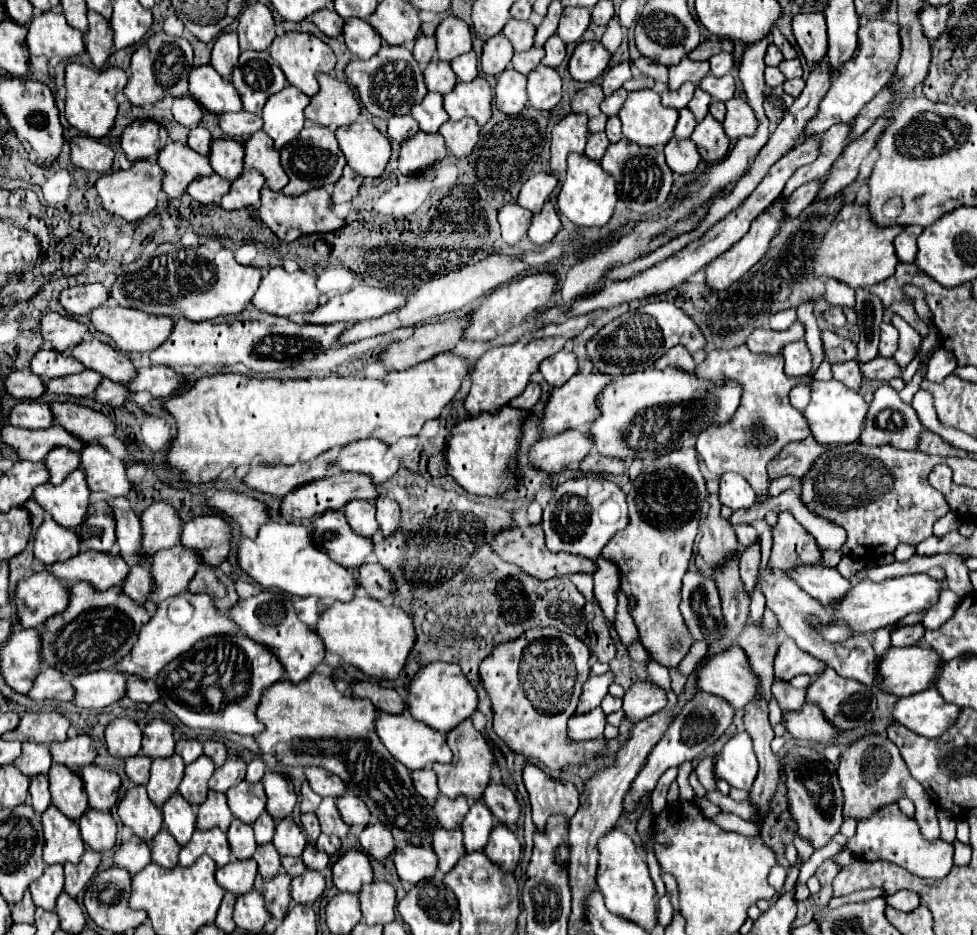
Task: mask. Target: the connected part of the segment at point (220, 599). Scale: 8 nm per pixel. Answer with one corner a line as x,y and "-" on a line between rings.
200,566
196,576
188,584
188,592
208,594
214,600
214,606
218,608
218,612
222,612
222,614
226,614
238,602
234,582
220,568

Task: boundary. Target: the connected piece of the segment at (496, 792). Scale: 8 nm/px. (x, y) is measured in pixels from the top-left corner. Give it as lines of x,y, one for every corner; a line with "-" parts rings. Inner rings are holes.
490,782
486,786
486,792
482,796
482,802
488,806
488,810
500,822
504,822
508,826
516,826
516,820
518,820
518,814
520,814
520,806
518,806
514,794
504,784

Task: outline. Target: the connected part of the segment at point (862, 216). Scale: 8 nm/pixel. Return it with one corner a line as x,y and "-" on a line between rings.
844,204
832,226
826,230
816,254
814,254
814,276
834,278
848,284
850,288
866,288
882,282
894,274
898,264
894,252
894,238
902,232
902,226
878,228
862,204

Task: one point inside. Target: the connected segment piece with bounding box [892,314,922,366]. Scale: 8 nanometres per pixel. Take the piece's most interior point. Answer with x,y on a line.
909,339

